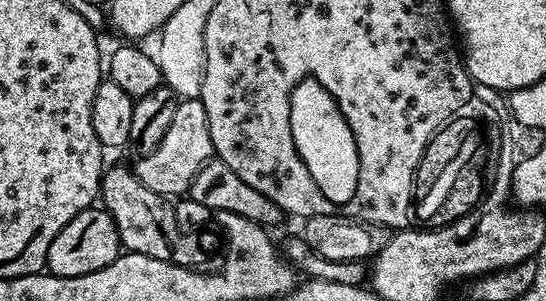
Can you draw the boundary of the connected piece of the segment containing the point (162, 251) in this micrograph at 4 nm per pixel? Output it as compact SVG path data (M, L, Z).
M109 165L100 179L100 198L103 209L108 211L118 228L120 244L125 251L154 256L154 260L166 260L179 266L193 265L192 253L200 246L196 239L199 237L182 229L176 219L173 203L146 188L146 184L138 180L135 169Z

